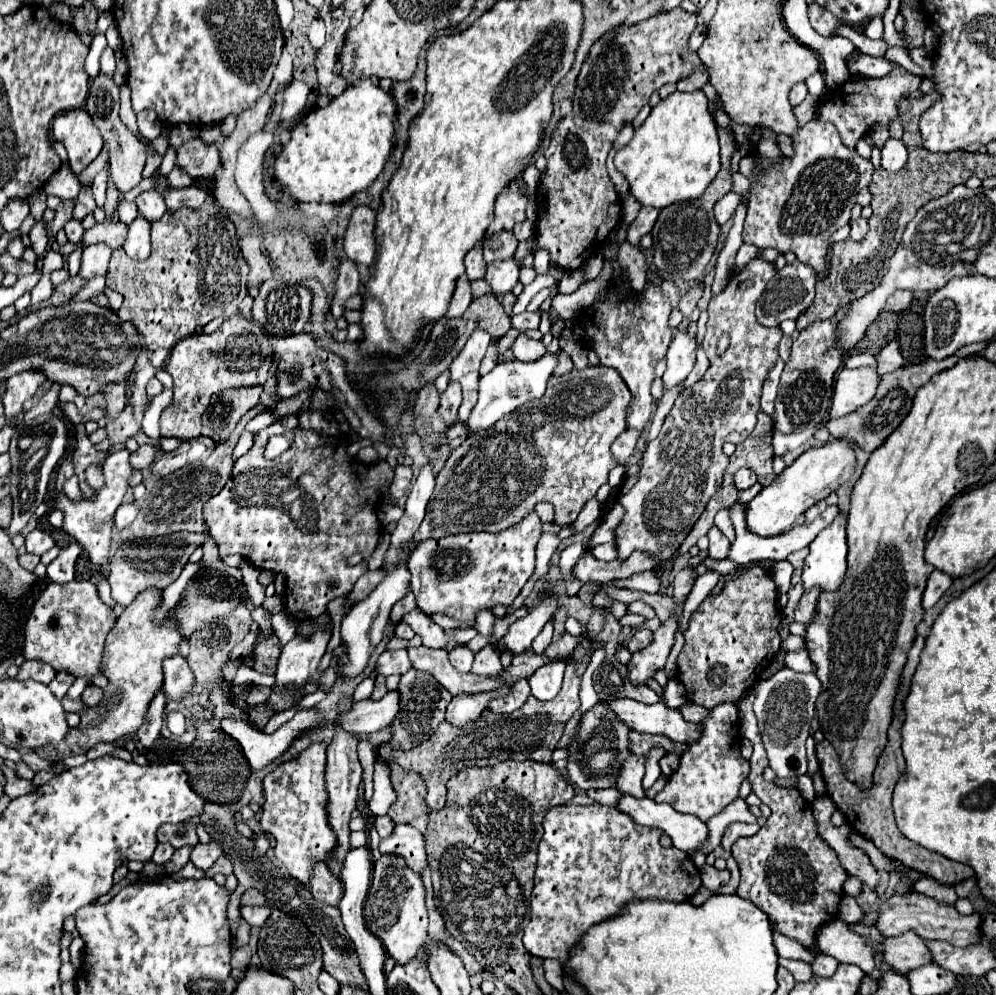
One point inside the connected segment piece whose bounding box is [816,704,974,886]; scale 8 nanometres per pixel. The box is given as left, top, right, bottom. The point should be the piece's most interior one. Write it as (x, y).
(869, 812)

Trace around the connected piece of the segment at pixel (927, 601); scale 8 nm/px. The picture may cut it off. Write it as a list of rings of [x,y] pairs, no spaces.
[[[934,570],[928,576],[928,584],[926,584],[926,590],[924,590],[924,596],[922,596],[922,608],[930,610],[940,600],[940,596],[950,588],[950,584],[952,584],[950,576],[946,576],[940,570]]]

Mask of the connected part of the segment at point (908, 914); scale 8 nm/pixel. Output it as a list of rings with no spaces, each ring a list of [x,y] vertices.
[[[906,892],[906,894],[892,894],[880,906],[880,916],[876,920],[878,930],[884,936],[900,936],[908,930],[914,930],[918,936],[926,940],[944,940],[952,946],[970,946],[980,938],[980,916],[970,914],[964,916],[953,905],[947,905],[930,896],[922,896],[920,892]]]

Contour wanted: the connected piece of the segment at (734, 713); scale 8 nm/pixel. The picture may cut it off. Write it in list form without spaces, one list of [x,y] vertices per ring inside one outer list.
[[[718,704],[712,708],[710,718],[702,722],[704,732],[698,742],[690,744],[688,752],[680,758],[680,768],[668,778],[668,784],[662,792],[656,794],[656,802],[666,802],[674,810],[684,814],[694,814],[702,822],[708,822],[712,816],[720,814],[732,800],[738,798],[742,780],[750,772],[748,760],[740,754],[740,730],[738,730],[738,706],[736,704]]]

